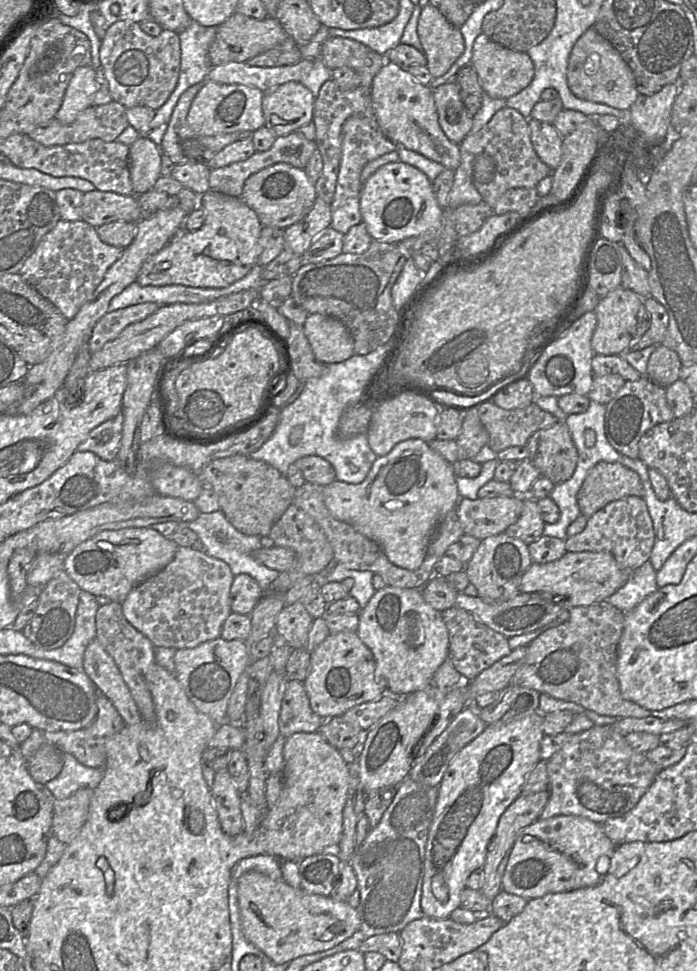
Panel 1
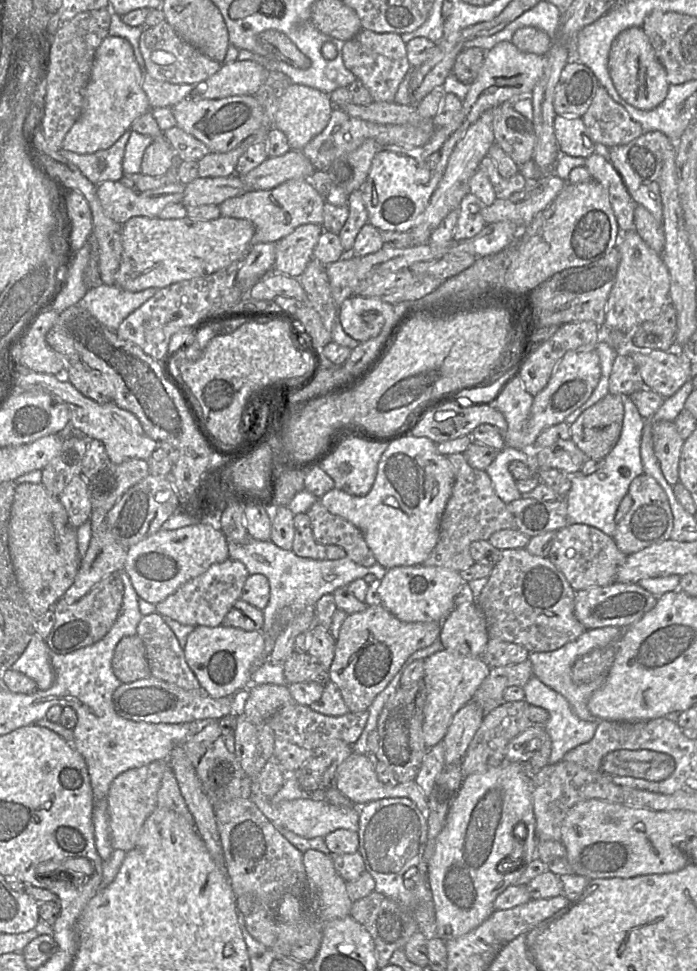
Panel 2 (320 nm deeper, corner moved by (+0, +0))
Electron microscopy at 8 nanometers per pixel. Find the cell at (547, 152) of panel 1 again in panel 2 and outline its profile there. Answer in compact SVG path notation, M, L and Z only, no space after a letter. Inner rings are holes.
M556 116L554 133L561 154L587 158L597 152L582 117Z

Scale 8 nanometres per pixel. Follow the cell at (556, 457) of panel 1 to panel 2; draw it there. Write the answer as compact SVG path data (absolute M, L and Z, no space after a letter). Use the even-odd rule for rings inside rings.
M608 393L570 424L570 439L589 459L603 460L617 444L625 397Z

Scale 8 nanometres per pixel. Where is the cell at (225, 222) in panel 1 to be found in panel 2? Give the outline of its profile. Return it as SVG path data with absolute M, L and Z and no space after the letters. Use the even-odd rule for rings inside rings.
M221 215L213 220L191 219L188 216L180 219L132 217L123 224L123 250L115 285L129 292L140 292L207 276L242 260L251 247L253 235L251 221Z

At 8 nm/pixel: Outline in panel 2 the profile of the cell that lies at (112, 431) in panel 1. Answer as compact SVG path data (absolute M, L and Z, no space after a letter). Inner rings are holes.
M97 439L88 441L88 447L82 460L81 475L86 480L92 509L102 509L108 512L129 488L149 474L149 465L146 460L134 458L121 464L114 464L109 459L103 442Z

